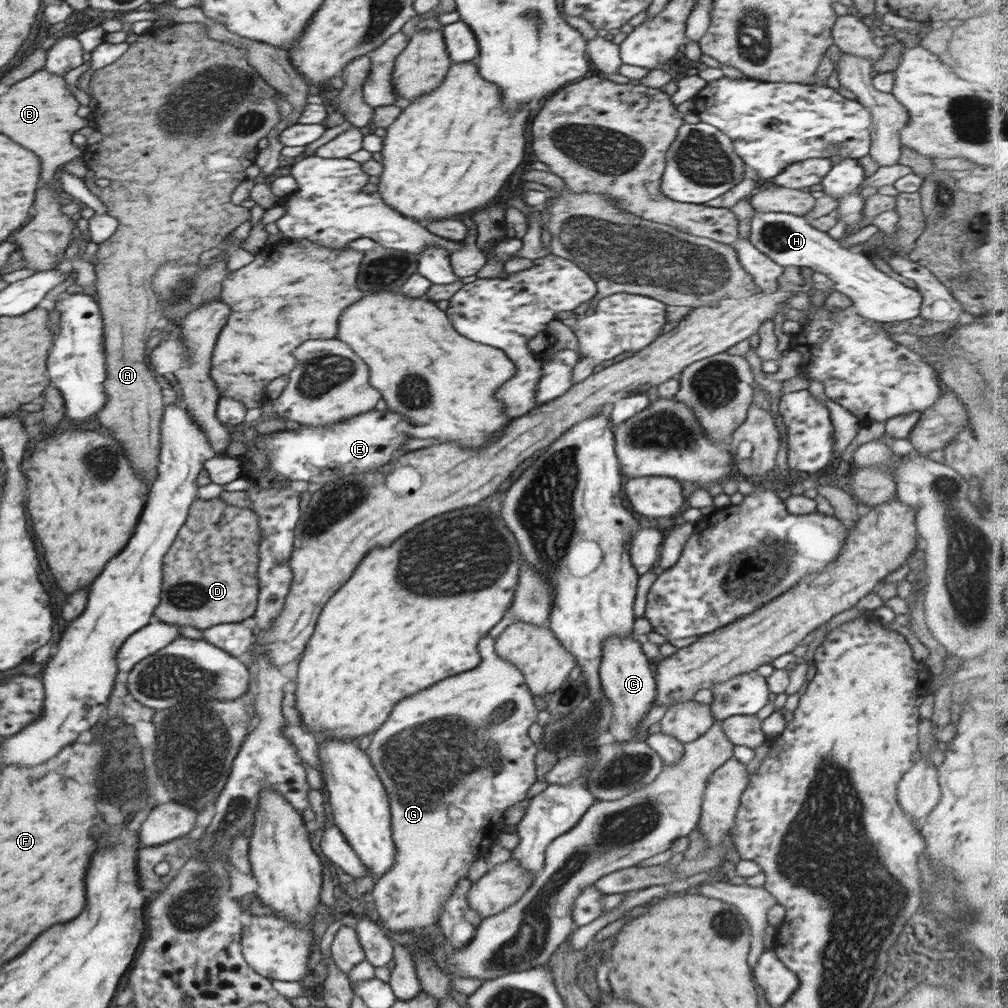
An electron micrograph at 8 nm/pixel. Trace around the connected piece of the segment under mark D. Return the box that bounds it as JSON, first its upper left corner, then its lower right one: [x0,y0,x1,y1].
[153,497,261,631]

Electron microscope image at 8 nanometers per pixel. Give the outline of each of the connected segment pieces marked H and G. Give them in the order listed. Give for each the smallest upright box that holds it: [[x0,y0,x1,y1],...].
[[749,211,923,325],[365,634,539,955]]

